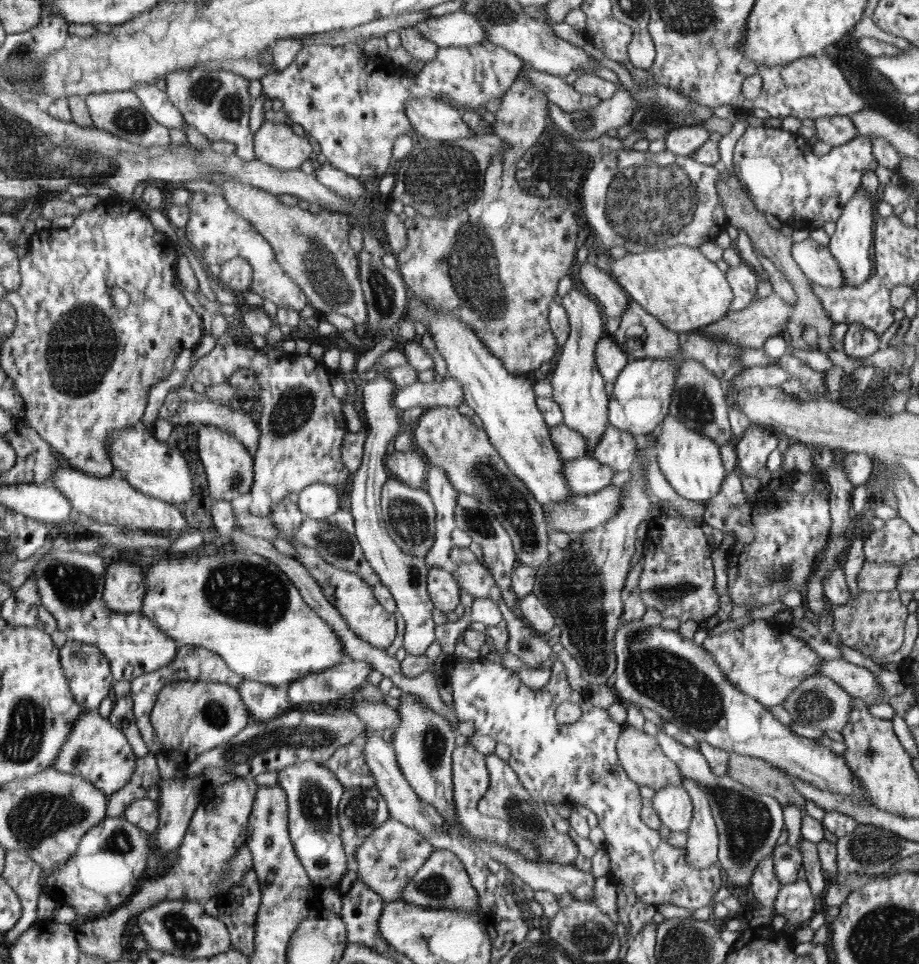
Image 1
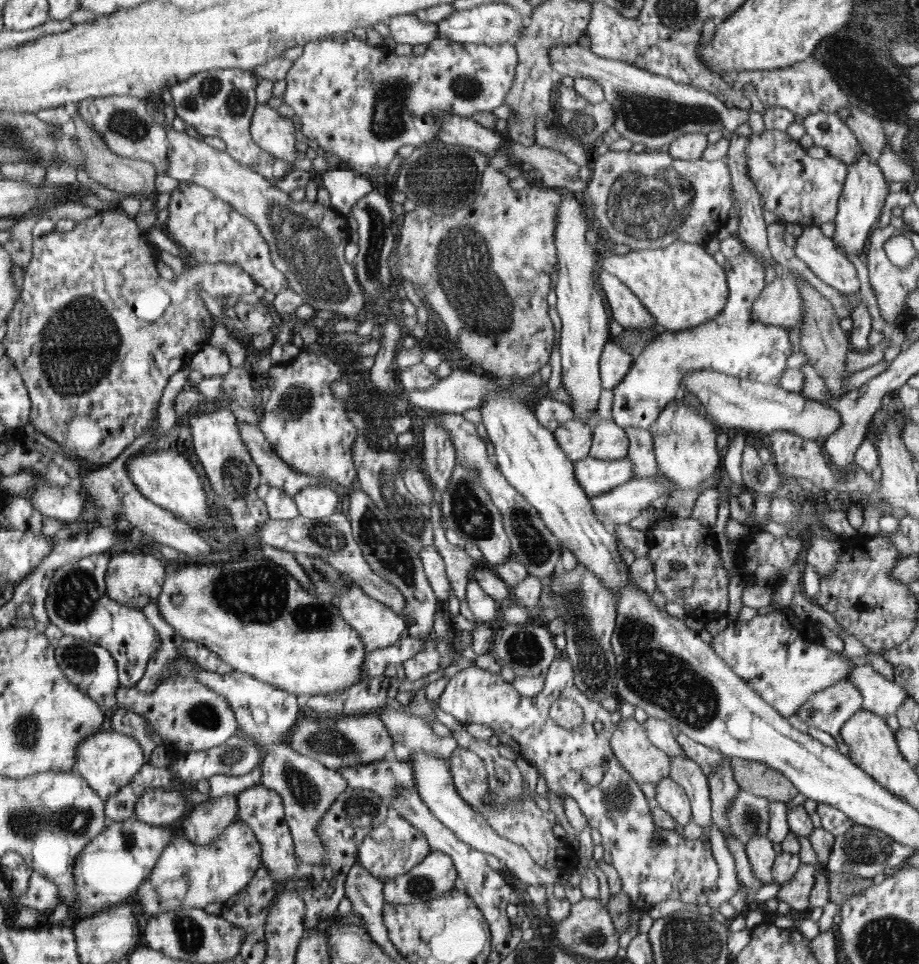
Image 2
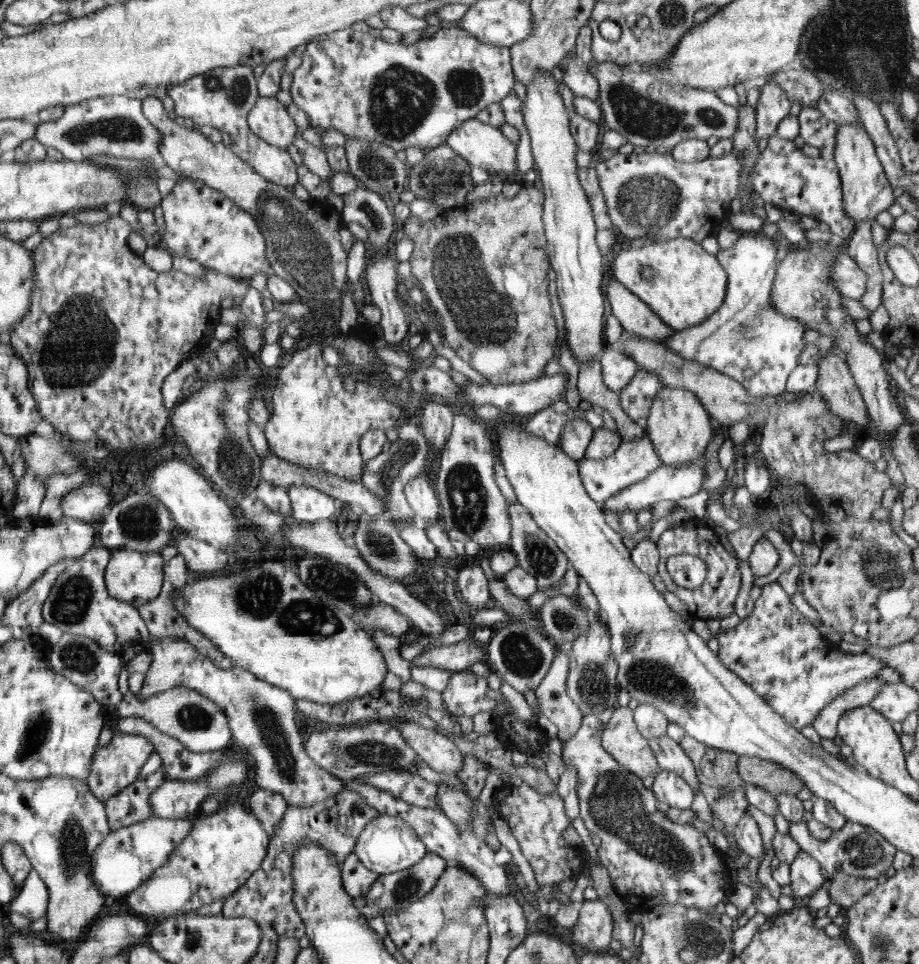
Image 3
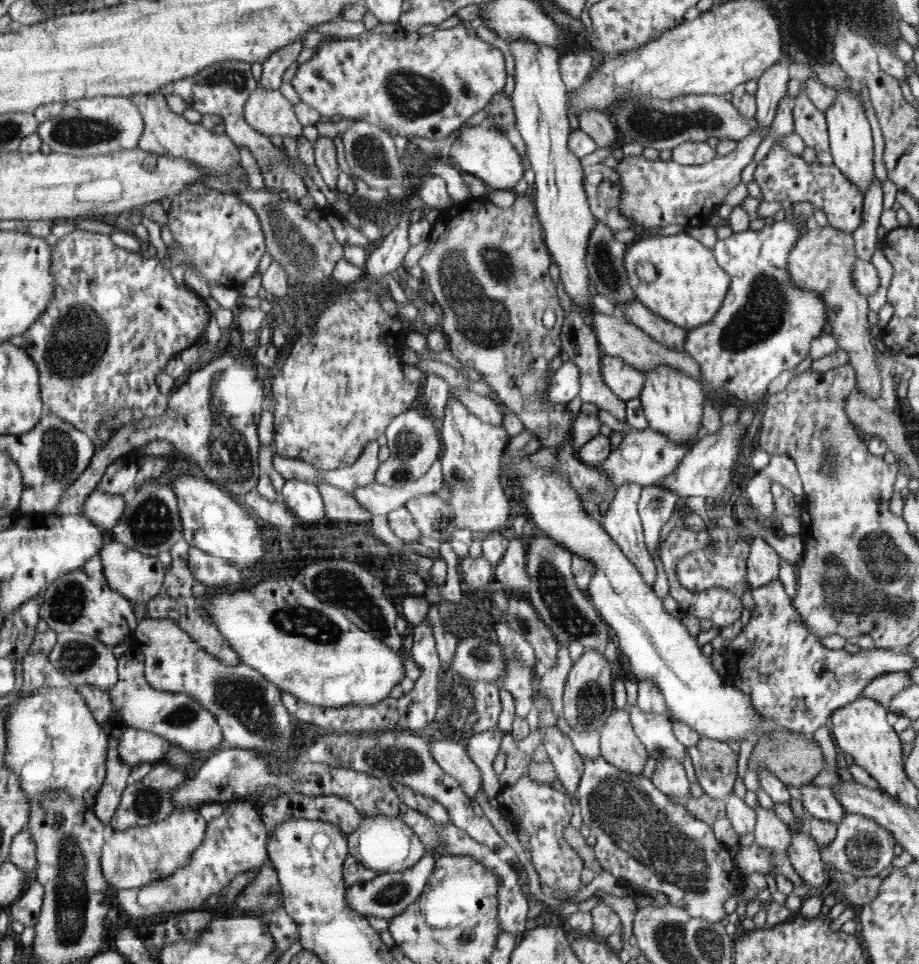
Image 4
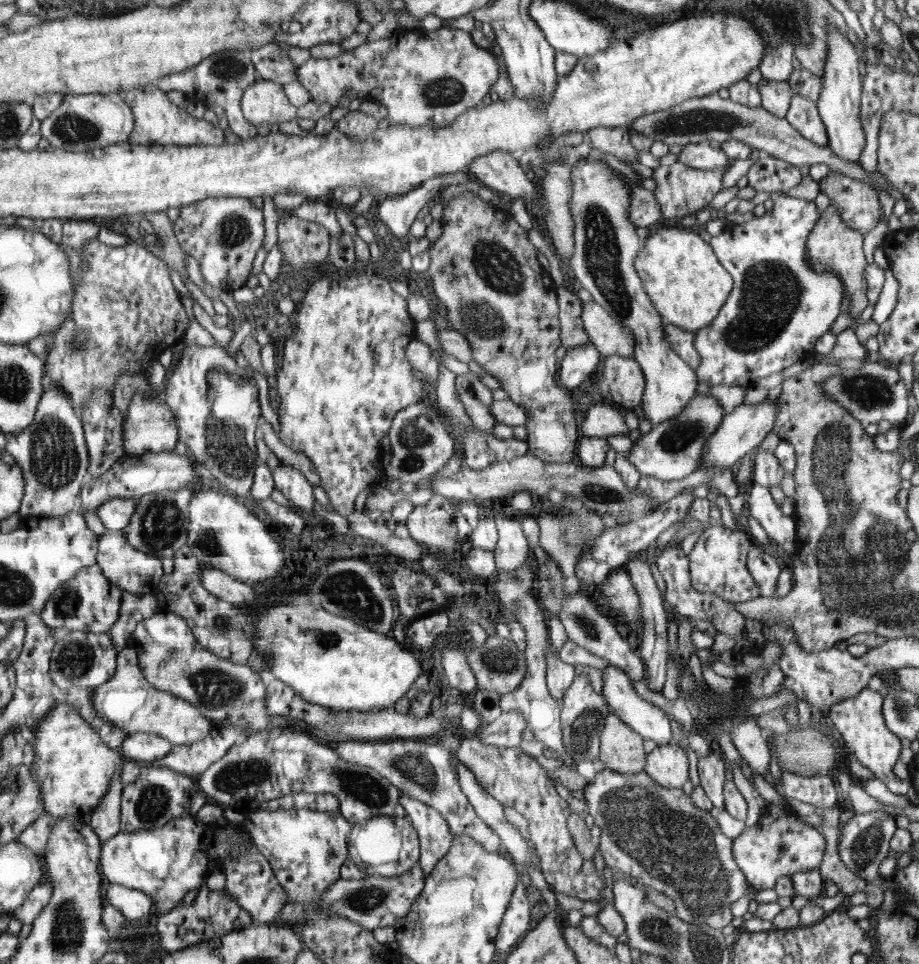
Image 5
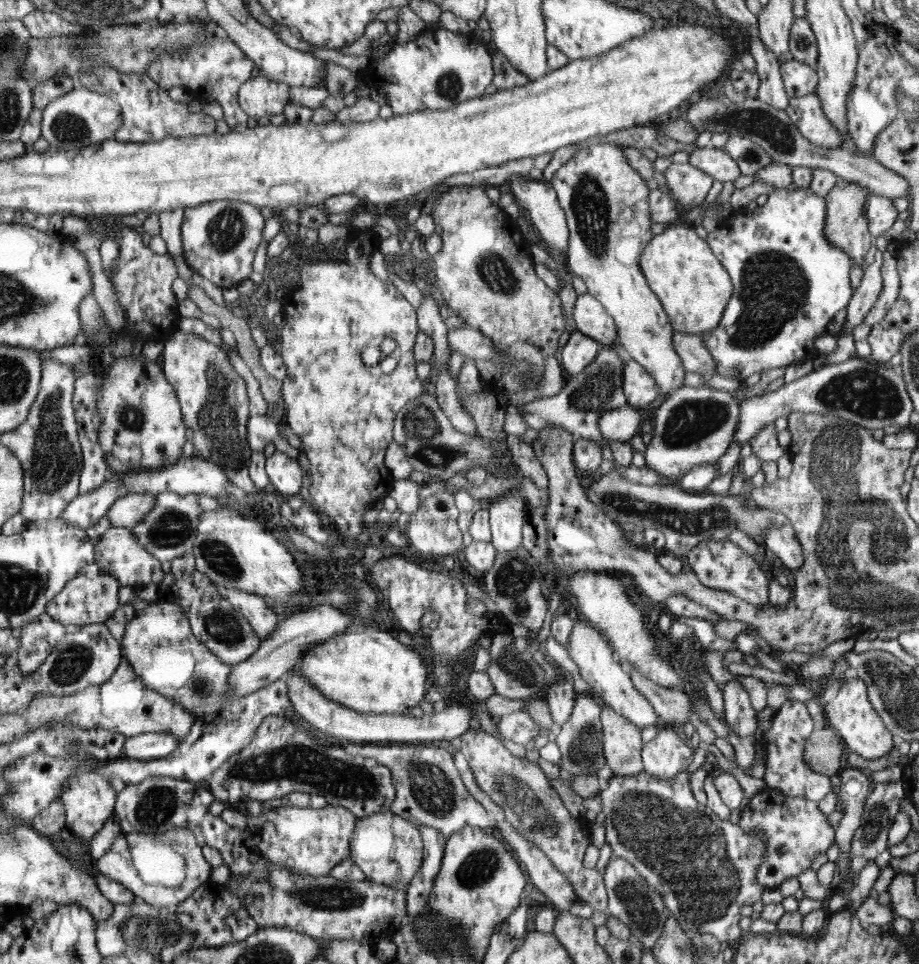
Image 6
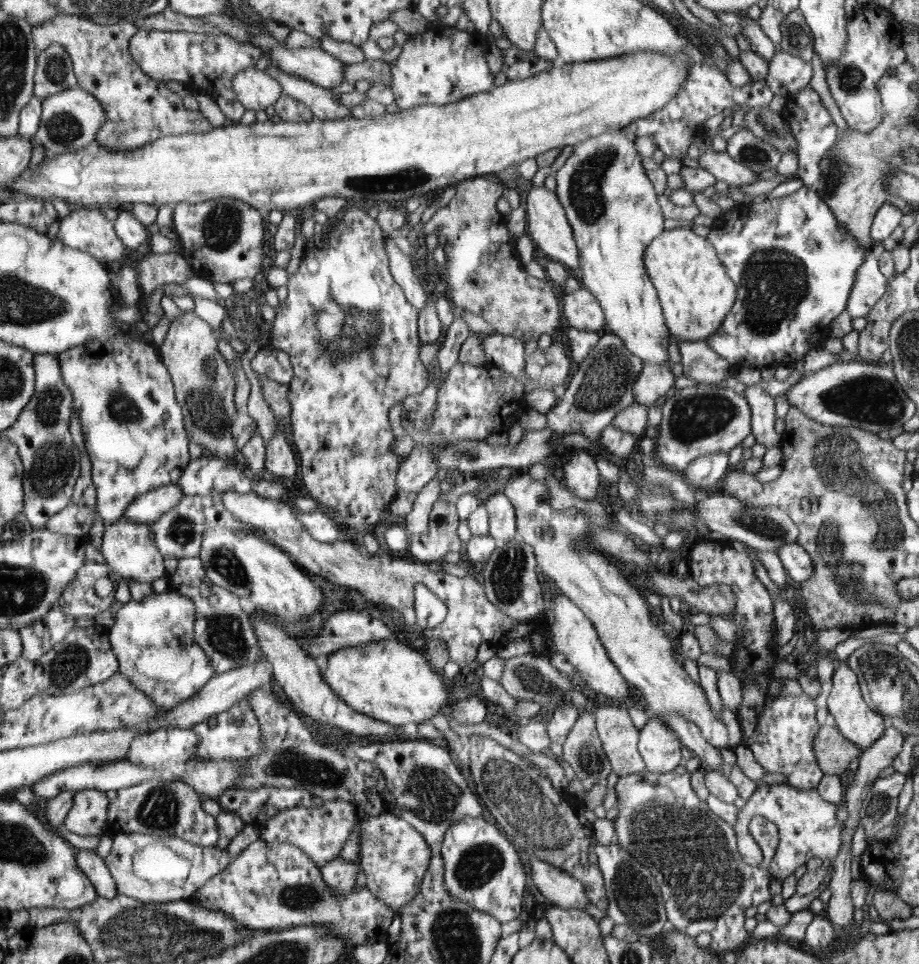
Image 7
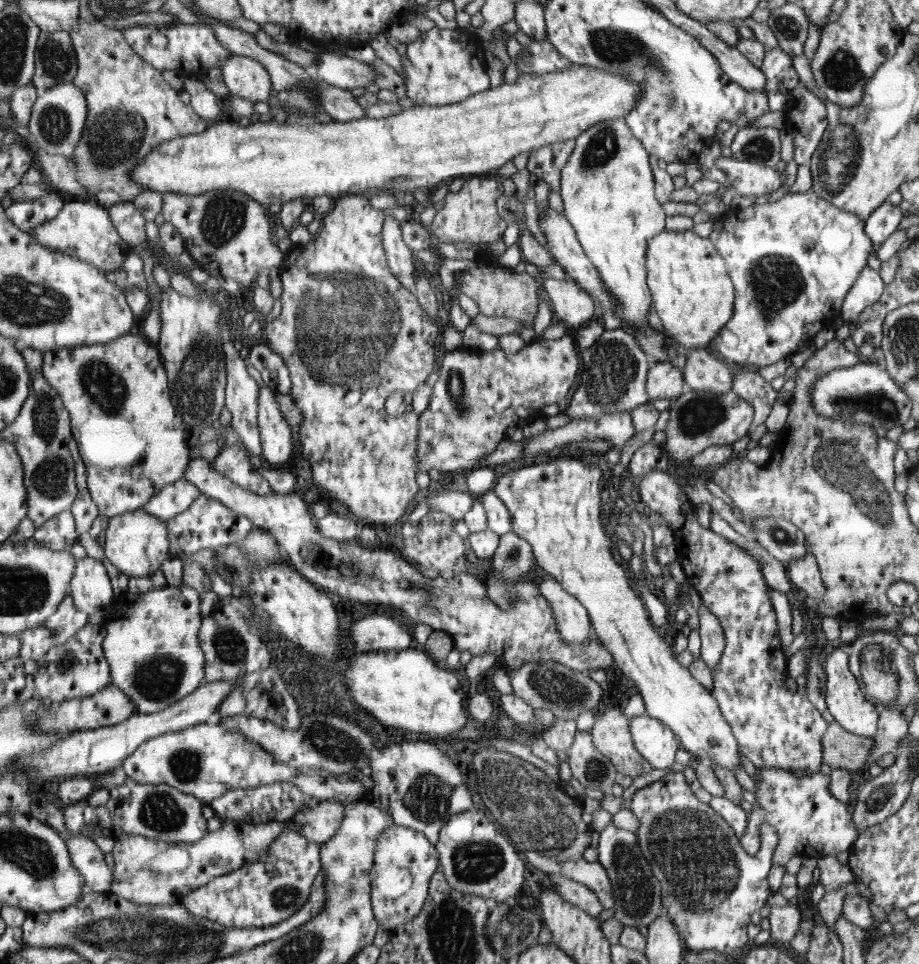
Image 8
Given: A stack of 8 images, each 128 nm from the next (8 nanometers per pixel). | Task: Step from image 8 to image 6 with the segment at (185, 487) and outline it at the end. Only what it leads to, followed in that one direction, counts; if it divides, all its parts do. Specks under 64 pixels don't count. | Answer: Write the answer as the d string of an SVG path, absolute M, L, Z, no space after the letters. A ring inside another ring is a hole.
M130 494L118 498L105 518L111 527L133 529L153 510L156 495Z

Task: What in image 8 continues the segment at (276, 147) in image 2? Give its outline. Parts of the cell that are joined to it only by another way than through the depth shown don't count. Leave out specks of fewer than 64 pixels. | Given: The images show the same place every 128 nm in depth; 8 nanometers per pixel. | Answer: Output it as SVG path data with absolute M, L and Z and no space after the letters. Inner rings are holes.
M232 54L220 69L230 95L241 97L250 103L271 102L273 84L269 71L261 61Z

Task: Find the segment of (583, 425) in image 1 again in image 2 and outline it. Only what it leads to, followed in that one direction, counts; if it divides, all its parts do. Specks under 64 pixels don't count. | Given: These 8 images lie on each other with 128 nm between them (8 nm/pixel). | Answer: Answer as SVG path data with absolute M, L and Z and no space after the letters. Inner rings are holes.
M560 190L561 206L557 214L557 249L560 256L558 280L555 285L554 302L561 318L560 328L562 387L570 396L569 407L574 410L576 419L587 423L598 419L598 400L601 383L600 362L604 344L608 342L608 322L606 306L596 292L596 256L594 244L586 244L586 220L582 216L582 206L578 196L567 190Z

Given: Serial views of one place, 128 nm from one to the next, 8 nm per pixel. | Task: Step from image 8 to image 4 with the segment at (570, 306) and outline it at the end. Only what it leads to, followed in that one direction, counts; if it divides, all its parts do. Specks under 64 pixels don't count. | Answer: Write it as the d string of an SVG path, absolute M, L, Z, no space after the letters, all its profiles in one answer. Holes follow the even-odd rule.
M599 311L594 312L591 326L598 339L602 353L621 358L623 361L631 363L632 366L636 367L637 370L640 370L643 374L654 370L654 368L668 366L668 368L678 368L680 372L688 373L694 380L702 381L701 364L698 363L693 356L682 351L669 349L666 345L660 344L649 334L638 328L637 325L626 321L625 318L618 313L607 315Z

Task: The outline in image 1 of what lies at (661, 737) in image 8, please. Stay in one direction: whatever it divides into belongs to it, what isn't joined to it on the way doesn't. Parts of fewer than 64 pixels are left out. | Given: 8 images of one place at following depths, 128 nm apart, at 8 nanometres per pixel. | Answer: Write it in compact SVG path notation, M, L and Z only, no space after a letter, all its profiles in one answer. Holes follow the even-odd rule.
M682 785L664 787L656 791L652 800L662 824L671 832L687 832L692 826L693 800Z

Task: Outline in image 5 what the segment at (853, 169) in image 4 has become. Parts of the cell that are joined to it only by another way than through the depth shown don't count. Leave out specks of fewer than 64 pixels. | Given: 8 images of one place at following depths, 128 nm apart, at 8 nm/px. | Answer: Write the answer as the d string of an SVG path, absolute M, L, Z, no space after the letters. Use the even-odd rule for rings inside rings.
M829 25L824 39L828 47L824 74L821 76L822 91L817 103L817 110L823 120L832 152L836 152L844 160L859 162L862 148L866 146L864 127L860 120L862 82L858 67L860 59L854 45L843 38L841 31Z

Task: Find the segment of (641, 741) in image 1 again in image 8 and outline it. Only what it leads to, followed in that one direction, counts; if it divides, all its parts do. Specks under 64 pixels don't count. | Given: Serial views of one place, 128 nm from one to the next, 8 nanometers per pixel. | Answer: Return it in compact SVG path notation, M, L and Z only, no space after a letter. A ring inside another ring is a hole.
M612 708L606 714L598 716L591 735L598 751L614 765L618 775L635 778L652 770L637 751L630 722L620 710Z

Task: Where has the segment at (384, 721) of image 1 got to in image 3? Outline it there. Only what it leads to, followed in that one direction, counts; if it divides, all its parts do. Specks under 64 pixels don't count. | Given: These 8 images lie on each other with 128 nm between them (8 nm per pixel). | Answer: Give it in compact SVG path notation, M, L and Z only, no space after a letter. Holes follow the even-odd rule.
M413 721L393 725L400 730L406 744L412 746L420 759L430 768L436 772L458 776L458 771L464 767L464 756L456 740L452 741L450 737Z

